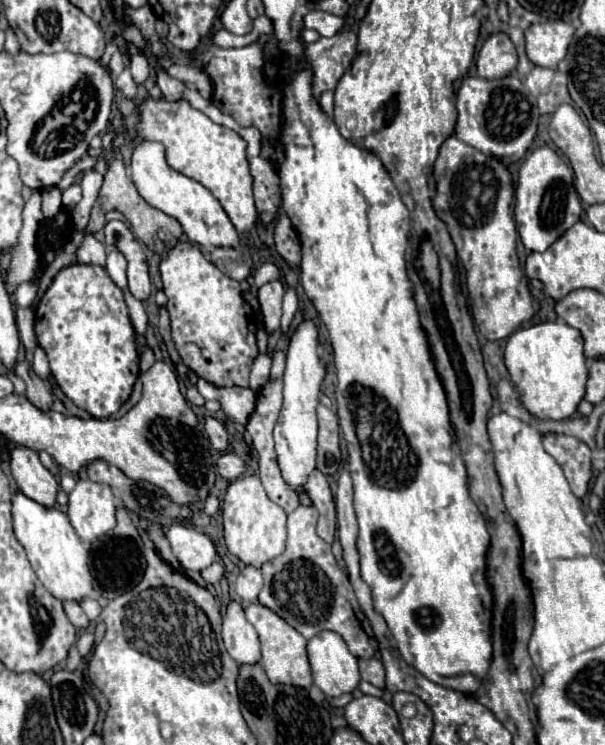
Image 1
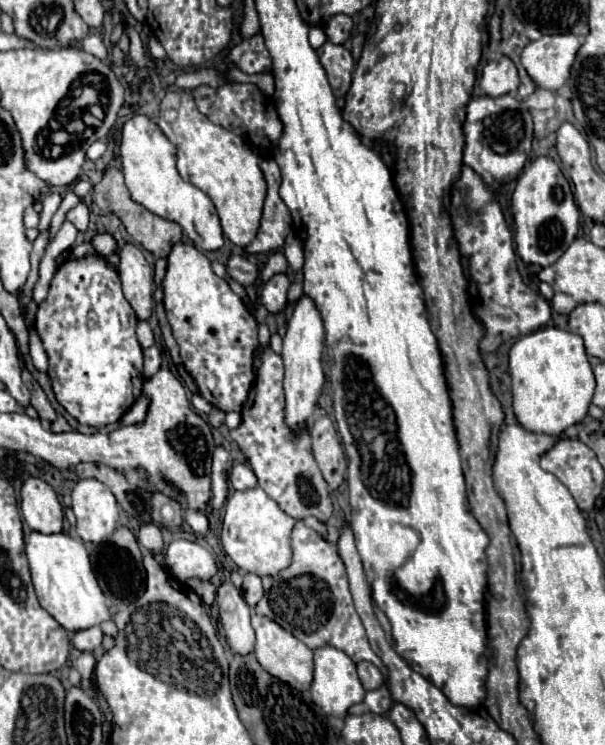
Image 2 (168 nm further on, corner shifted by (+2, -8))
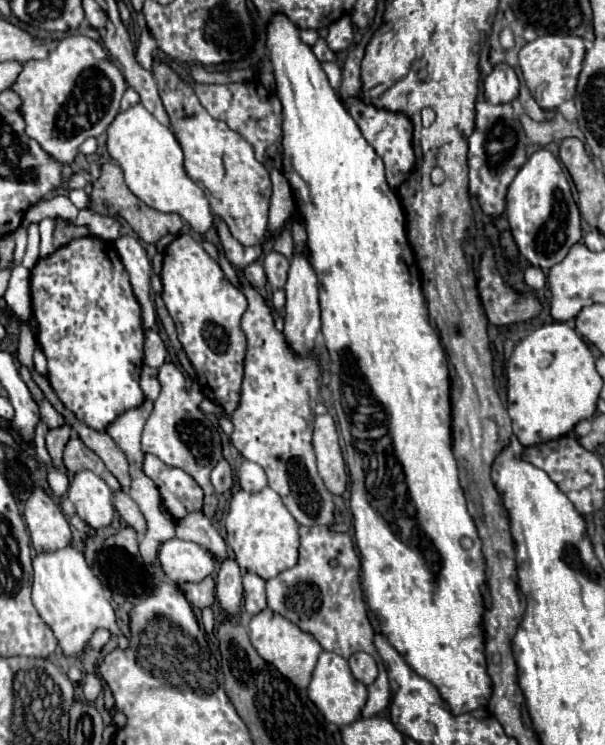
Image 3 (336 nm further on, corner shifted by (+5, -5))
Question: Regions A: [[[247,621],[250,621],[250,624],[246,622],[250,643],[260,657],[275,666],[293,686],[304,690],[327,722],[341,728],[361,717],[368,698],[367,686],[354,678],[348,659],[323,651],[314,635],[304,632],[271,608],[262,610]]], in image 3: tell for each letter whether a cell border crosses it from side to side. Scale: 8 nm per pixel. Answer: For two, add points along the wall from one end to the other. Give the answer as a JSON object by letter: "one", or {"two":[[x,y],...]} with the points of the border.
{"A":{"two":[[323,651],[317,657],[305,691]]}}

